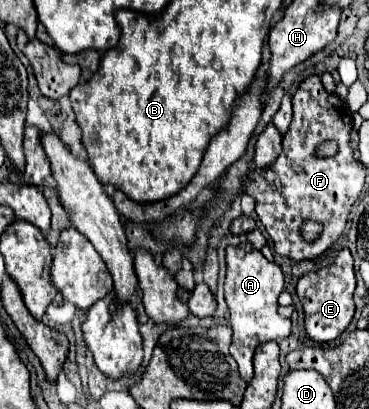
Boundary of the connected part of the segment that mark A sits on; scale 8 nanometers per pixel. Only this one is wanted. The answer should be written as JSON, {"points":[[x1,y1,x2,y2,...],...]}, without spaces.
{"points":[[244,242,238,246,226,246,226,280,224,296,230,310,230,326,234,330,230,354,238,362,240,376,252,380,254,348,268,340,284,340,290,336,290,320,278,314,278,294,284,290,284,274,276,262,268,262,260,250]]}

